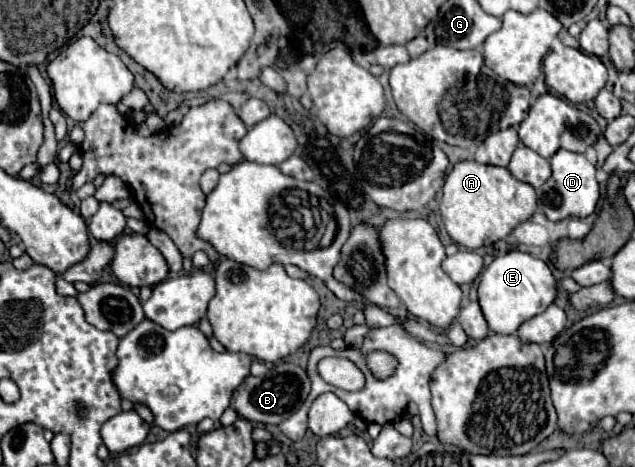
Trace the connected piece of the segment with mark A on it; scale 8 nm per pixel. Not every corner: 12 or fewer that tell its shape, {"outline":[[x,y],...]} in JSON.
{"outline":[[458,161],[440,213],[466,249],[504,239],[536,209],[506,167]]}

